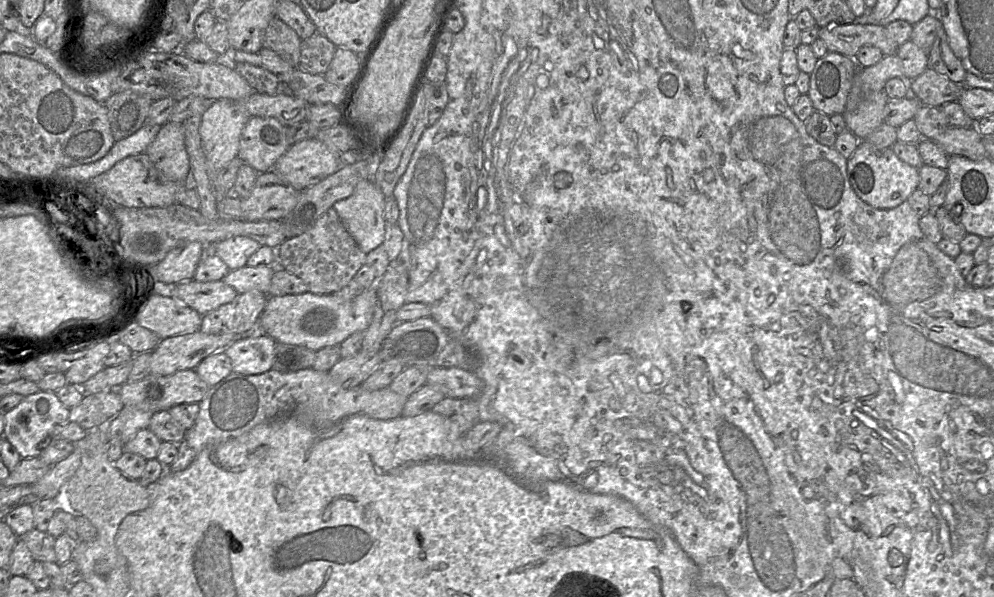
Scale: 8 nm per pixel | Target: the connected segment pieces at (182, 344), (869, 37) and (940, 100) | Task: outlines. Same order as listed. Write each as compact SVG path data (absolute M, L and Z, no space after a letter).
M200 330L161 339L151 351L149 375L171 375L195 369L207 356L248 335L206 334Z
M879 24L827 25L819 28L821 39L830 52L836 52L855 59L859 49L865 45L875 46L883 56L895 55L897 44L888 37L886 27Z
M928 67L911 81L910 88L923 105L942 107L948 102L958 101L964 89L970 87L954 83L945 75Z

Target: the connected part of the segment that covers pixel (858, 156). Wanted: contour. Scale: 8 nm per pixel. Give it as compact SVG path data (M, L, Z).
M868 141L859 145L848 159L848 177L852 188L867 204L878 209L892 209L919 189L919 169L900 160L892 148L877 148Z

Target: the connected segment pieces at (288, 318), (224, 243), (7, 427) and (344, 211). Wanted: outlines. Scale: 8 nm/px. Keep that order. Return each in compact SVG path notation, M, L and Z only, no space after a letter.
M374 288L365 290L351 301L330 294L310 292L268 296L258 320L258 330L283 344L303 346L312 351L340 345L355 332L364 332L371 324L377 293Z
M233 236L222 240L212 247L212 253L221 258L229 270L246 266L248 258L255 253L261 245L245 236Z
M39 390L24 396L22 401L4 414L3 437L18 451L21 458L38 456L54 437L54 429L69 421L70 408L56 396L55 391Z
M368 179L358 183L350 197L336 202L332 207L365 254L383 244L385 203L383 192L372 179Z

